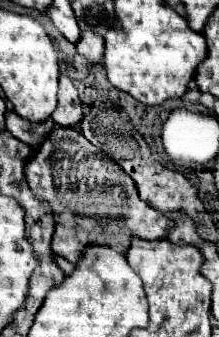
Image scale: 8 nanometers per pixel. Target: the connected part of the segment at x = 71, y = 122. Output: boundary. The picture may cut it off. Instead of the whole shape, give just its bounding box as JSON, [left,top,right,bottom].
[51,75,83,127]

